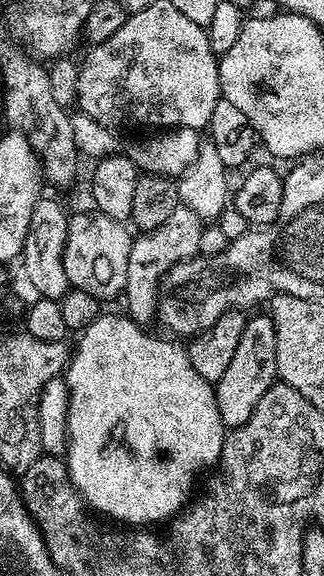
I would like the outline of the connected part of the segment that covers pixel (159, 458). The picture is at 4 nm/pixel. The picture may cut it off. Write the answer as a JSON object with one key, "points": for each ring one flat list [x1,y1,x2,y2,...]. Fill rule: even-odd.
{"points":[[102,313,85,330,80,331,77,342,77,350,72,351,69,364,65,368,65,386,69,389,69,411,67,412,67,449,63,455,69,472,69,481,81,495,86,507,90,511,98,510,117,522,129,522,133,528,149,528,152,522,168,523,174,516,180,515,183,507,190,501,189,489,197,478,197,473,204,466,212,467,220,459,221,446,225,442,227,428,221,423,219,408,217,407,217,396,214,387,195,368,191,368,191,360,184,349,181,350,173,342,164,342,153,334,148,334,148,329,132,321,132,319,121,314]]}

